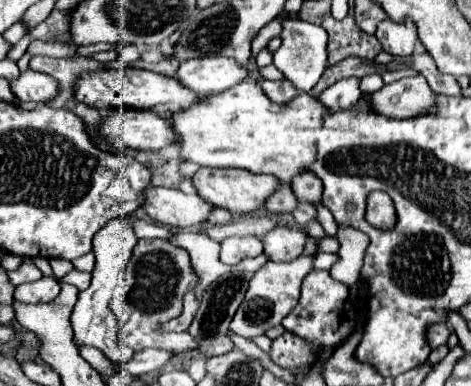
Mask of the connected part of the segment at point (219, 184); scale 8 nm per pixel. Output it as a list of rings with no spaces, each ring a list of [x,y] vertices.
[[[203,166],[195,172],[193,184],[195,184],[201,198],[211,202],[213,206],[219,206],[219,208],[225,208],[225,210],[237,212],[237,214],[255,212],[281,186],[281,182],[275,176],[253,174],[253,172],[241,170],[241,168],[207,168],[207,166]]]

